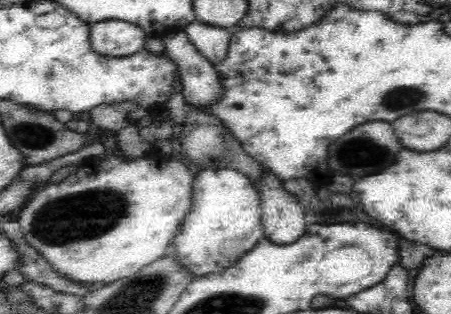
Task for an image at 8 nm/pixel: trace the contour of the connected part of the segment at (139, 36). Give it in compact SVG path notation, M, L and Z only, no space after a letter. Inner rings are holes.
M110 20L90 24L90 48L108 57L124 57L144 50L146 35L138 25Z

